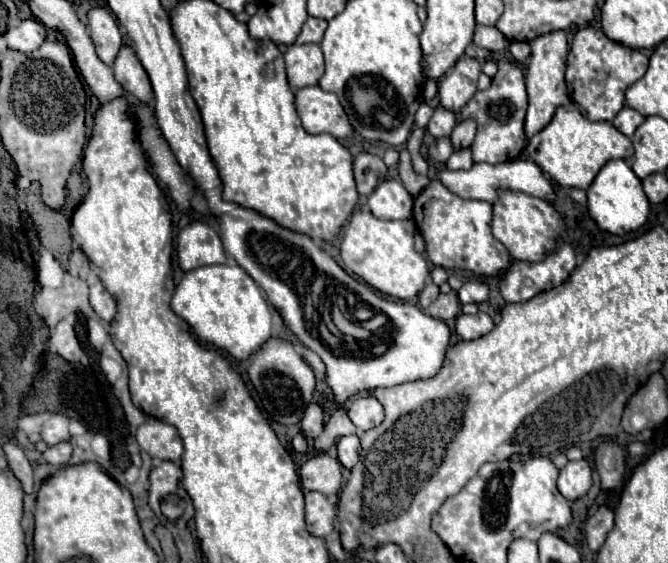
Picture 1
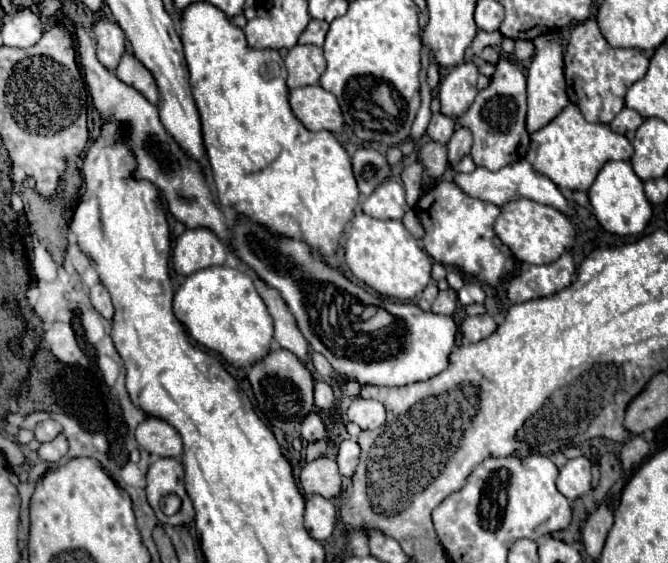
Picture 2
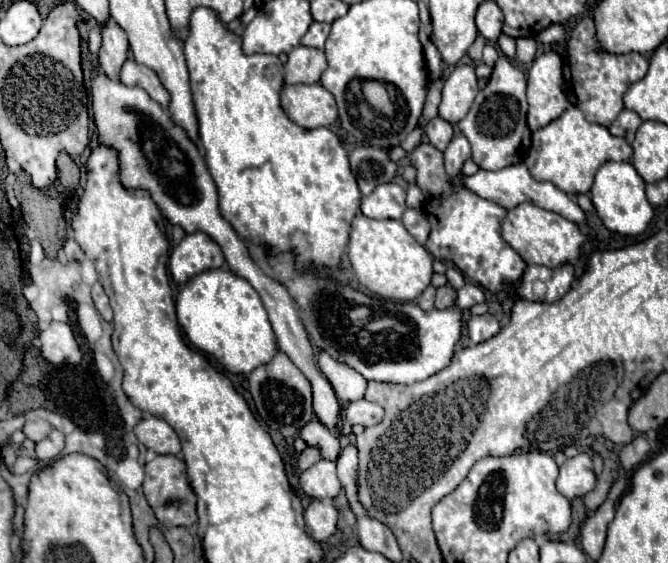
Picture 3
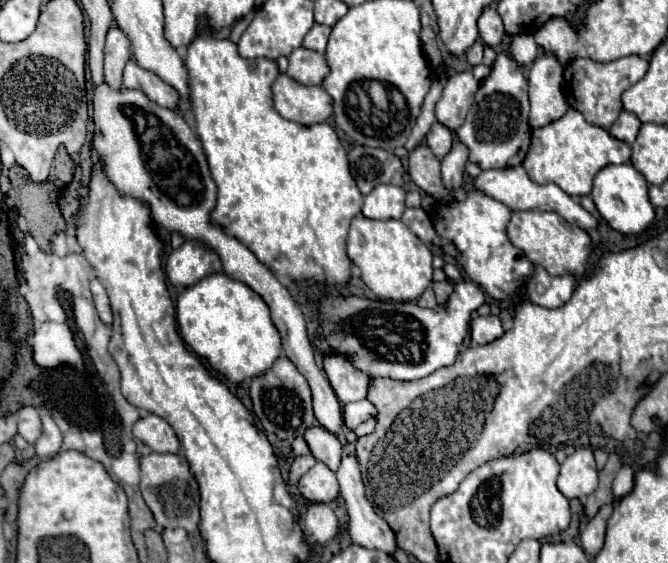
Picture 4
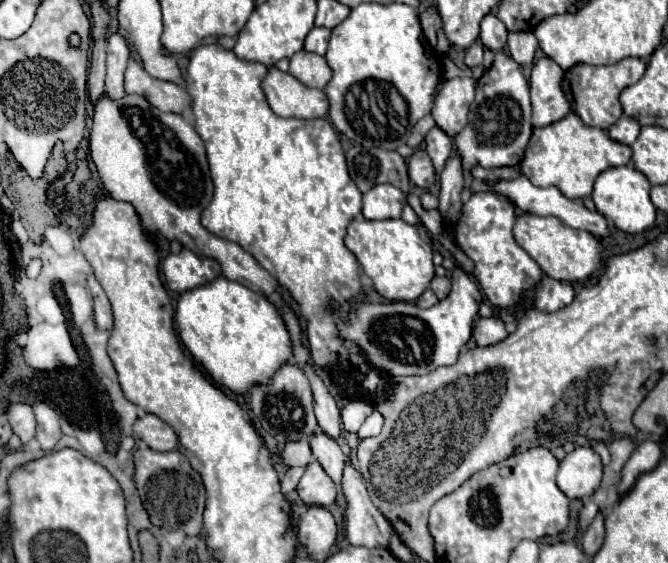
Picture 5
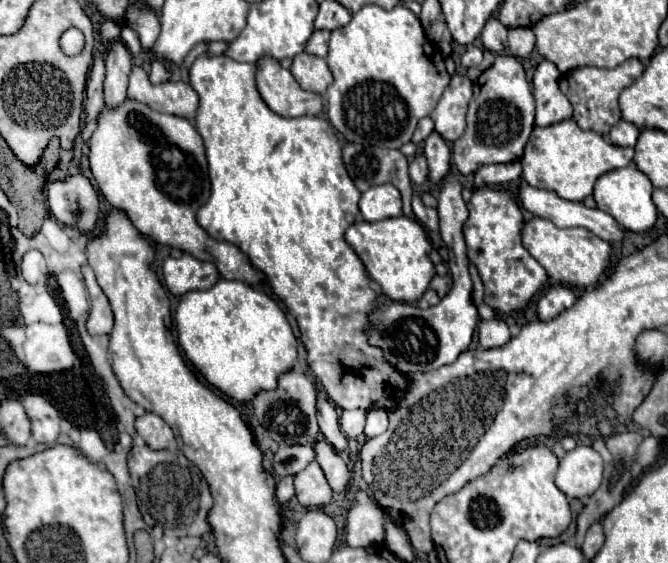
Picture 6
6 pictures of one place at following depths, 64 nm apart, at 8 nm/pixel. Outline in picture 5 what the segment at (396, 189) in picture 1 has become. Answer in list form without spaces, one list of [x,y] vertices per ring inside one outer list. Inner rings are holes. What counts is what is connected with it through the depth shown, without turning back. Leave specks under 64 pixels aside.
[[[378,184],[364,194],[362,214],[368,220],[386,220],[400,218],[404,208],[404,192],[392,184]]]

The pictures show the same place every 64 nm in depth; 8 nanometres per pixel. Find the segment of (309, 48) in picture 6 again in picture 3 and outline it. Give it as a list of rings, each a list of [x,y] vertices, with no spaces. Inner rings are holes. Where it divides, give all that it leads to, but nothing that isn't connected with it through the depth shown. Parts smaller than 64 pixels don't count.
[[[312,22],[310,28],[308,28],[308,32],[302,36],[300,44],[322,50],[328,34],[330,34],[330,24],[326,24],[326,22]]]

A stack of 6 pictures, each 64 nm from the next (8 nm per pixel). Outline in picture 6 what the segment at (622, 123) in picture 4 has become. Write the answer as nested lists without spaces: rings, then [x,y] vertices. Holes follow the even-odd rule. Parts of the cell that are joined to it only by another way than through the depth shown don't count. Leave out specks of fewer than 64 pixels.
[[[620,120],[618,124],[614,124],[614,126],[610,128],[608,138],[610,138],[612,144],[616,144],[616,146],[634,146],[636,140],[638,140],[638,134],[640,134],[640,130],[638,130],[634,124],[630,124],[630,122],[626,122],[626,120]]]

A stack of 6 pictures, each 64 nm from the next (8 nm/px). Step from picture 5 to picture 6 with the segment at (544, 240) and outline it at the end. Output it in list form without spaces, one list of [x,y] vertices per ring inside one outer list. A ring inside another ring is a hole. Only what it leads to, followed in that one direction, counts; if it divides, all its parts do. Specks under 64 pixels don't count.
[[[530,218],[522,226],[522,244],[524,248],[540,262],[550,280],[564,286],[586,288],[604,274],[610,258],[610,244],[588,232],[586,228],[558,228],[552,220]]]

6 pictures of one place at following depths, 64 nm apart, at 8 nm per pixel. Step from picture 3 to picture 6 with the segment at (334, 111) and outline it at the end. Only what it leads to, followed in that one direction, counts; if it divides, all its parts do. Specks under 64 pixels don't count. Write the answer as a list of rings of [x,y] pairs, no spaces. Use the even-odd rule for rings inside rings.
[[[264,58],[258,60],[258,74],[256,74],[256,82],[258,82],[258,92],[264,98],[264,102],[268,104],[268,108],[280,116],[318,116],[324,108],[322,104],[322,96],[316,92],[308,92],[302,90],[300,84],[296,82],[296,78],[290,74],[290,70],[282,68],[276,60],[272,58]]]

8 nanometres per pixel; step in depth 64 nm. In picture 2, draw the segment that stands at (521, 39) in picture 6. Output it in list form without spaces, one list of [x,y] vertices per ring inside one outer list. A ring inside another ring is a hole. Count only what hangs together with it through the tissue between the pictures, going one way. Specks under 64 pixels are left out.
[[[518,40],[516,42],[516,46],[514,46],[514,58],[518,62],[528,60],[532,54],[534,54],[534,44],[530,40]]]

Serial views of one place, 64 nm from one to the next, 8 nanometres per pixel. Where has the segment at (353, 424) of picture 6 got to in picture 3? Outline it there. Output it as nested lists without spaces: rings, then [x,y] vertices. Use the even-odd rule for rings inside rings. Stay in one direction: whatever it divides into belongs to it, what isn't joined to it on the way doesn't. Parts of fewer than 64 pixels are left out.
[[[356,400],[356,402],[350,402],[346,408],[346,420],[350,424],[362,424],[362,426],[370,428],[370,426],[380,424],[382,418],[384,418],[384,410],[376,402]]]

